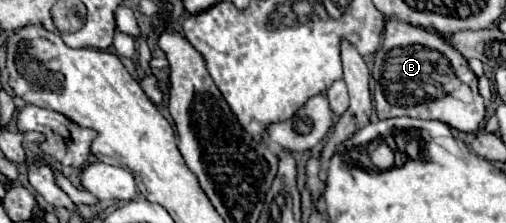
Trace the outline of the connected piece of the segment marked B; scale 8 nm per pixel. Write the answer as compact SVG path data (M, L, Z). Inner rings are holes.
M388 20L384 42L374 58L372 76L376 80L374 100L378 118L426 118L440 120L462 132L476 132L486 116L484 100L478 94L478 78L470 72L466 58L440 34L416 28L406 22ZM456 86L470 86L472 102L454 96Z

